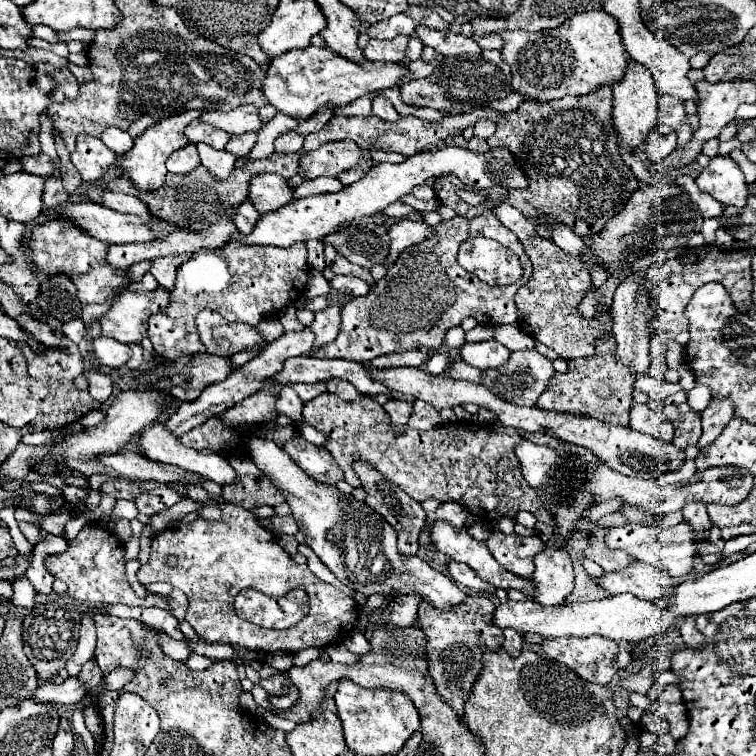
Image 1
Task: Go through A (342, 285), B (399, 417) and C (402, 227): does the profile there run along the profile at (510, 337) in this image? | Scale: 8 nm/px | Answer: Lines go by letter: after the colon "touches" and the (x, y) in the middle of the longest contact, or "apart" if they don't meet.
A: apart
B: apart
C: apart

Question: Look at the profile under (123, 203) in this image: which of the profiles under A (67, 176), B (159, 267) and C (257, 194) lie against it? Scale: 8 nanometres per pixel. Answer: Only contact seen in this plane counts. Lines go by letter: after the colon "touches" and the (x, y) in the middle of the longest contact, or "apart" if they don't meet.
A: apart
B: apart
C: apart

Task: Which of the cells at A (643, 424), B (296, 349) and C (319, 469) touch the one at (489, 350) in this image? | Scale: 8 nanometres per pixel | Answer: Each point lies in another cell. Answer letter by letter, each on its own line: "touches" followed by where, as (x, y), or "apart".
A: apart
B: apart
C: apart

